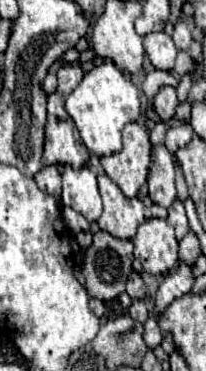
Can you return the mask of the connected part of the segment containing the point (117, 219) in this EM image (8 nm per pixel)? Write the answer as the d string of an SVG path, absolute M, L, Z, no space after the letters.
M107 175L97 177L100 195L103 196L103 214L97 220L103 232L113 234L121 240L131 240L137 232L137 226L147 218L167 218L163 206L145 206L139 198L125 198L119 186Z

